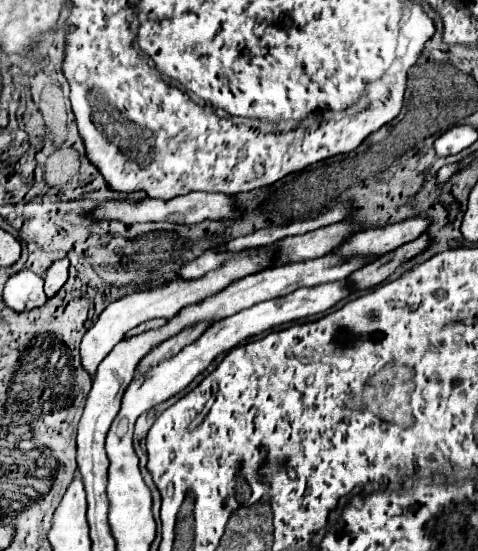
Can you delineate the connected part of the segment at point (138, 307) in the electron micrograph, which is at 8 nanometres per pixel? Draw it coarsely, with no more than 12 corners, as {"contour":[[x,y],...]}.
{"contour":[[270,254],[230,260],[198,280],[166,282],[112,304],[80,344],[90,374],[124,334],[272,266]]}

